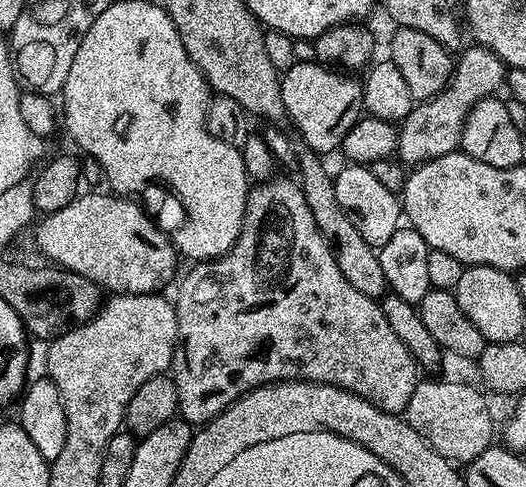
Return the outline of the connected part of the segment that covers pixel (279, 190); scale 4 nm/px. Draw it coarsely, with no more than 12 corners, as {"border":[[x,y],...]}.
{"border":[[294,180],[175,298],[186,423],[301,379],[404,412],[419,366]]}

